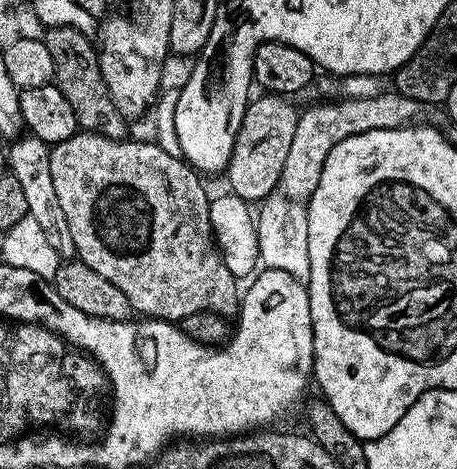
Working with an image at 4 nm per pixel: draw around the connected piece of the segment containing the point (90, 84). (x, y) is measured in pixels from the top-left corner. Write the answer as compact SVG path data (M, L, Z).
M53 26L43 33L42 40L46 48L50 48L50 56L54 60L54 85L60 89L62 96L66 96L70 108L74 108L77 127L107 138L128 138L129 123L114 108L112 97L102 80L98 50L93 39L69 26Z

